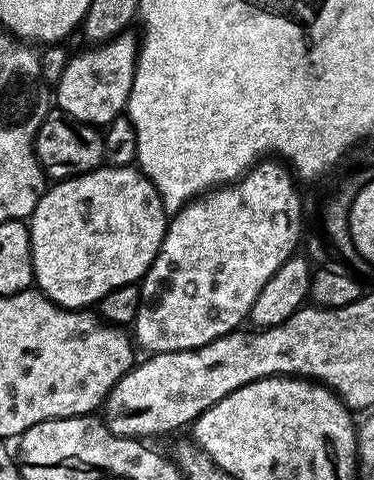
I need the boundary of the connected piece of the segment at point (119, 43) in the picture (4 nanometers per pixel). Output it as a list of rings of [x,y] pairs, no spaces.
[[[132,31],[120,33],[103,44],[93,44],[85,53],[69,56],[62,79],[55,82],[54,101],[63,113],[87,125],[107,127],[127,110],[130,87],[134,83],[138,37]]]

